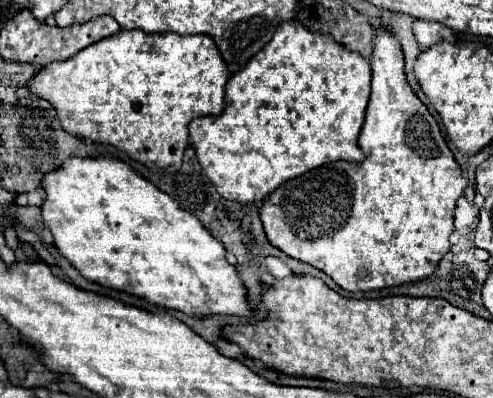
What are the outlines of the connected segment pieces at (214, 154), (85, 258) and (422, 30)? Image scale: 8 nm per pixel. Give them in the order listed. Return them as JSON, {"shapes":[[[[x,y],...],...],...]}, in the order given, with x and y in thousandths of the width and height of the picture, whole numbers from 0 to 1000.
{"shapes":[[[[580,50],[572,55],[552,101],[515,141],[507,146],[507,156],[479,181],[462,206],[458,206],[458,236],[454,236],[454,276],[442,291],[410,291],[410,296],[394,296],[383,312],[383,362],[394,367],[398,392],[406,402],[410,427],[418,432],[418,442],[434,457],[442,487],[450,487],[458,503],[475,503],[487,513],[507,513],[507,508],[527,508],[531,497],[540,497],[540,487],[548,487],[548,477],[560,477],[564,462],[600,447],[604,437],[617,437],[625,427],[637,427],[653,412],[665,407],[682,407],[682,402],[706,402],[706,407],[734,407],[738,387],[726,372],[726,337],[734,327],[738,312],[738,291],[742,291],[742,266],[746,266],[746,246],[751,246],[751,196],[755,196],[755,176],[751,176],[751,156],[742,146],[734,146],[726,131],[710,131],[706,121],[694,121],[673,90],[661,85],[637,85],[629,75],[621,75],[609,55],[600,50]]],[[[203,392],[203,397],[146,397],[126,417],[126,427],[110,427],[110,437],[97,437],[93,452],[85,452],[85,472],[93,477],[93,503],[85,513],[85,553],[101,573],[110,593],[110,613],[118,633],[183,709],[195,709],[203,719],[243,729],[280,749],[292,749],[296,759],[320,769],[320,774],[341,774],[341,779],[361,779],[373,784],[377,794],[402,794],[402,799],[422,799],[430,789],[454,789],[454,794],[511,794],[511,774],[503,764],[503,729],[483,693],[479,673],[458,653],[458,628],[442,598],[434,598],[402,548],[394,548],[385,533],[369,528],[341,487],[325,482],[308,457],[276,437],[260,412],[252,412],[239,397],[227,392]]],[[[840,50],[840,90],[852,121],[868,126],[872,116],[905,101],[905,106],[925,106],[925,90],[917,75],[905,75],[901,65],[888,65],[888,55],[856,55]]]]}

